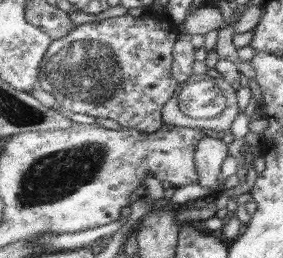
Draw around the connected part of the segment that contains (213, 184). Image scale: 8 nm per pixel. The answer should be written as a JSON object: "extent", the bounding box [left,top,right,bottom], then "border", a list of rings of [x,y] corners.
{"extent":[194,136,228,196],"border":[[[204,136],[197,143],[194,153],[194,164],[198,172],[198,184],[211,188],[211,196],[222,191],[218,174],[222,161],[228,157],[228,144],[212,136]]]}

